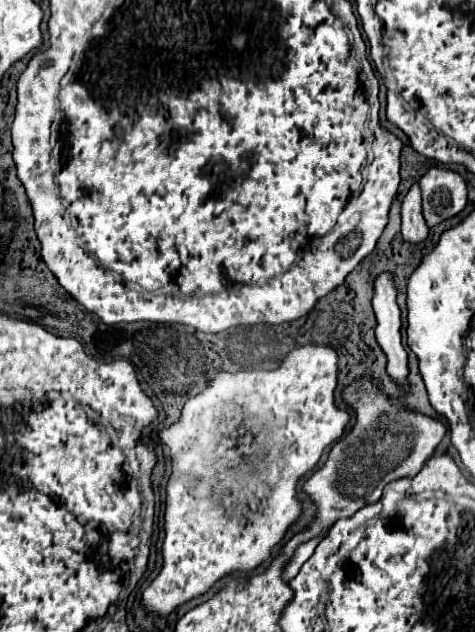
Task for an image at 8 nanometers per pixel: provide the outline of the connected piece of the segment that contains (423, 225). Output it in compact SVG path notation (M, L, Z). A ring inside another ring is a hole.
M413 184L403 198L403 208L401 208L401 234L409 242L421 242L429 234L429 226L421 214L421 188L419 184Z

